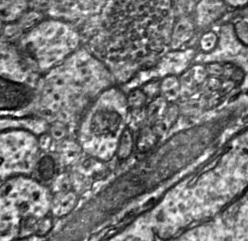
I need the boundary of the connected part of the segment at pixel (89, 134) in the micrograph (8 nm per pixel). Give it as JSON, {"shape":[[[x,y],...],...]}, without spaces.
{"shape":[[[118,86],[105,89],[86,110],[79,124],[78,142],[83,153],[106,163],[114,163],[122,133],[128,125],[129,111],[127,95]]]}

